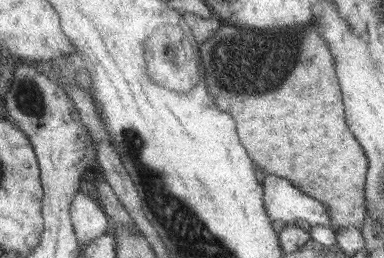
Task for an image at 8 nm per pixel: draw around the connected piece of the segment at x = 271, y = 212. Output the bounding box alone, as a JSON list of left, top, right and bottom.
[265,176,331,226]

